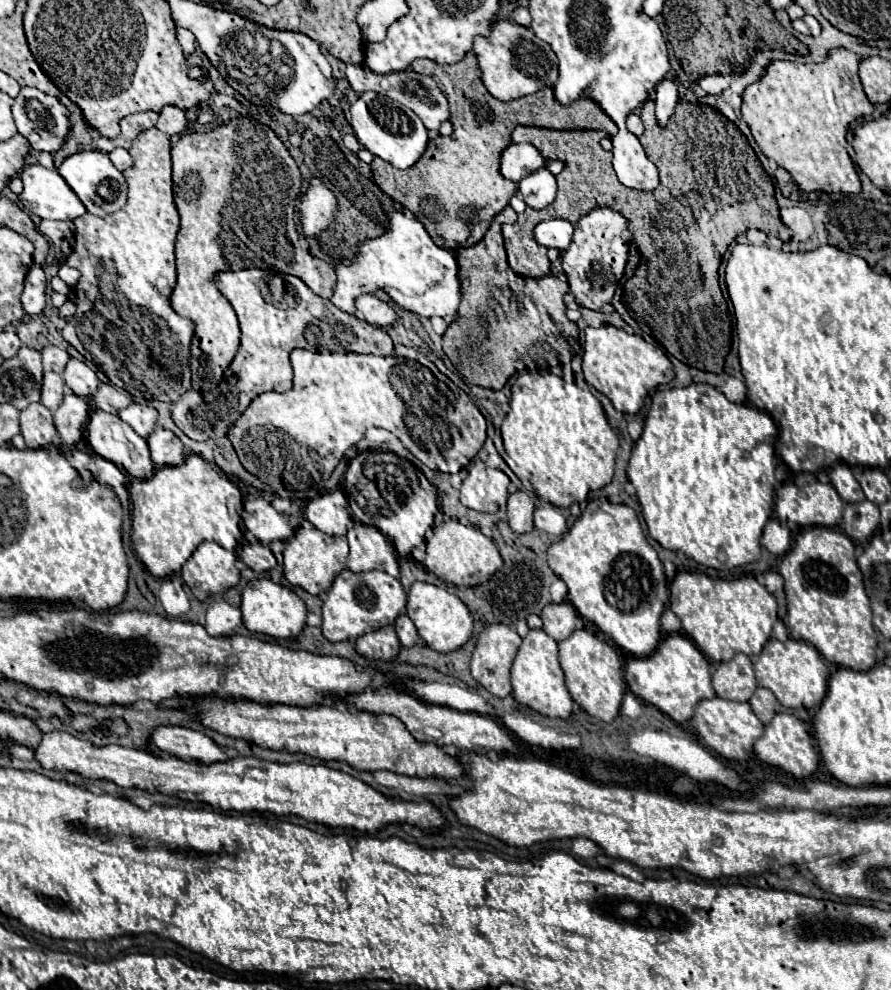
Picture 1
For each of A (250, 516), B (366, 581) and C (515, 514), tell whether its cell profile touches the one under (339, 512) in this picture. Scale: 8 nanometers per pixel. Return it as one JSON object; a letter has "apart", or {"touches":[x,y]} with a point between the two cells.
{"A":"apart","B":"apart","C":"apart"}

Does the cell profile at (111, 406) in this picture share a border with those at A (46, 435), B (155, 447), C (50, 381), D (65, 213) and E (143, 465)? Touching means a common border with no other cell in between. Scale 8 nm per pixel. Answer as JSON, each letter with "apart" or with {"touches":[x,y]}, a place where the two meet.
{"A":"apart","B":"apart","C":"apart","D":"apart","E":{"touches":[105,411]}}

